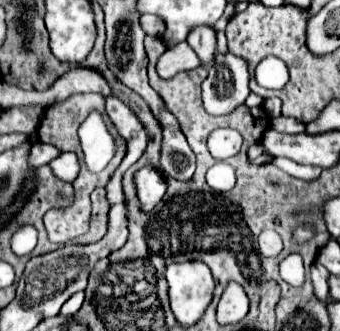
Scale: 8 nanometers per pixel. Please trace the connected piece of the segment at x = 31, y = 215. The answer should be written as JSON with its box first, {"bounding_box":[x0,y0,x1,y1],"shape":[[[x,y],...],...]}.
{"bounding_box":[19,166,73,256],"shape":[[[41,166],[35,172],[35,192],[29,198],[29,204],[23,208],[19,220],[23,220],[23,224],[29,224],[37,230],[39,234],[39,242],[37,248],[33,250],[31,256],[41,256],[47,252],[53,252],[53,242],[49,242],[45,226],[43,226],[43,214],[51,208],[55,208],[57,204],[65,204],[65,200],[69,200],[73,186],[69,182],[63,182],[61,178],[57,178],[53,174],[53,170],[49,166]]]}

